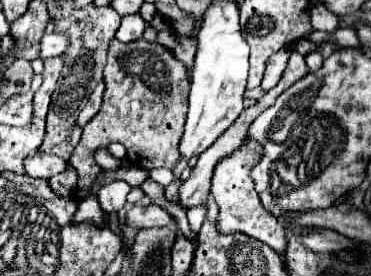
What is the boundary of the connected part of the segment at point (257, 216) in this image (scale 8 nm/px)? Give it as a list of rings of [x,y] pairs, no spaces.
[[[244,138],[236,152],[232,152],[230,156],[222,158],[216,164],[214,174],[212,174],[212,194],[214,194],[216,204],[220,208],[220,214],[218,214],[218,220],[216,220],[216,228],[222,234],[242,232],[246,236],[252,236],[252,238],[268,244],[272,250],[282,254],[284,246],[286,246],[284,224],[278,218],[272,218],[270,214],[264,214],[264,208],[260,206],[258,194],[254,190],[254,182],[250,178],[250,170],[262,158],[262,152],[264,150],[262,150],[262,146],[258,142],[252,142],[250,138],[248,140]]]

